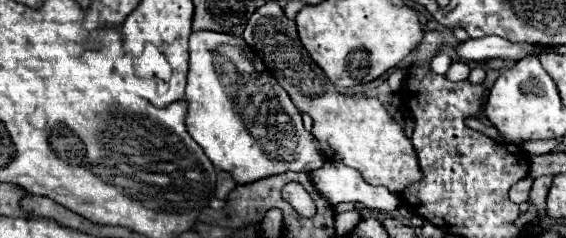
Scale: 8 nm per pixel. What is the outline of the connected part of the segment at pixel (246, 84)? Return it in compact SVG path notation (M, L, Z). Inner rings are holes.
M194 32L190 36L190 72L186 86L190 136L202 146L210 162L232 174L236 184L250 184L282 172L312 172L326 162L320 142L302 126L302 114L292 104L288 92L266 70L262 60L248 48L240 36Z

